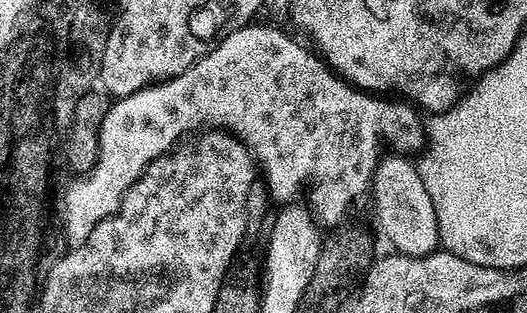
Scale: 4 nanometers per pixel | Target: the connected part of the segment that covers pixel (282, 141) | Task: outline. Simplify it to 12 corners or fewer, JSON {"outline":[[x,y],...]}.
{"outline":[[251,22],[111,103],[67,186],[79,248],[153,160],[207,125],[326,230],[419,109]]}

